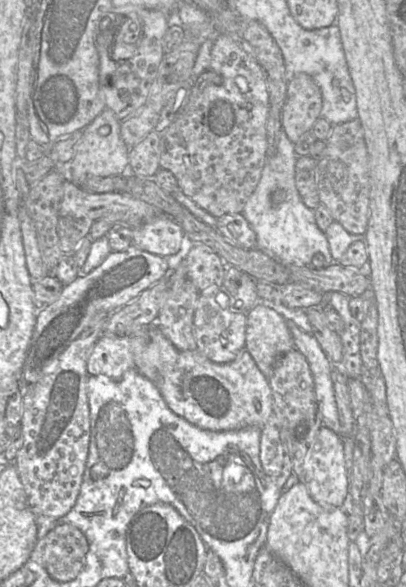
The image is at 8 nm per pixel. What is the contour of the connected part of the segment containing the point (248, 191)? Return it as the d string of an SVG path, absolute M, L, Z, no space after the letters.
M216 34L211 51L209 70L212 70L220 75L222 82L218 85L208 85L199 95L191 96L190 94L189 99L180 115L161 134L160 169L165 169L172 172L177 180L178 187L186 196L192 199L199 207L206 210L216 218L219 218L225 214L242 213L245 204L247 203L249 197L254 192L260 181L261 174L267 159L267 120L270 110L270 101L267 81L263 69L257 60L248 54L229 35Z

